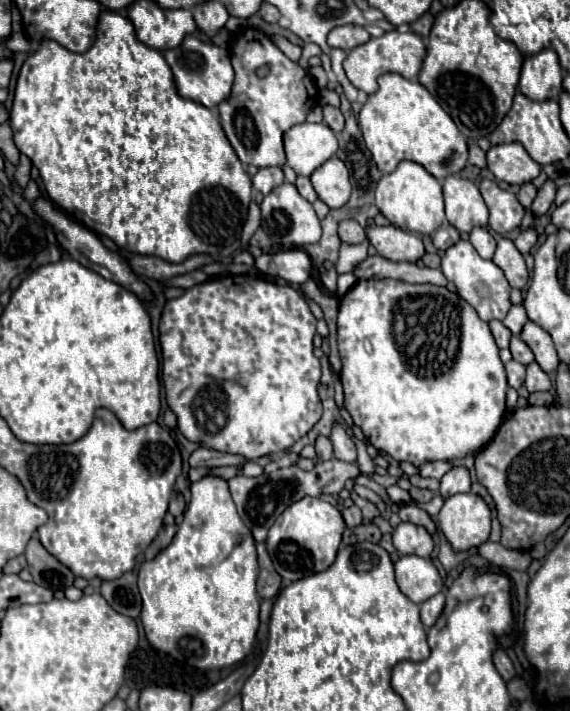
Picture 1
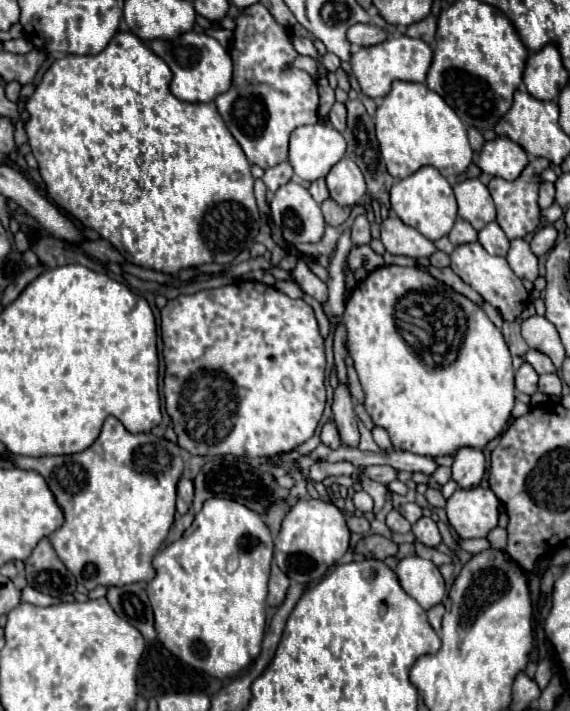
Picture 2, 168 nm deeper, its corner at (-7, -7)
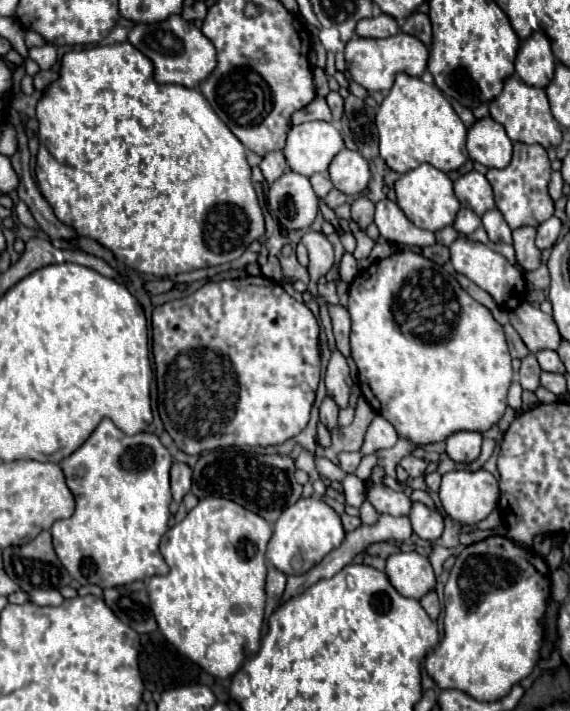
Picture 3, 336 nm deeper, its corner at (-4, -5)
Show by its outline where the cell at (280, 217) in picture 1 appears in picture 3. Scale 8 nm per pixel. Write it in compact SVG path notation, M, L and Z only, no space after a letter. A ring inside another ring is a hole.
M289 170L269 186L267 208L285 230L309 228L317 216L319 198L307 176Z

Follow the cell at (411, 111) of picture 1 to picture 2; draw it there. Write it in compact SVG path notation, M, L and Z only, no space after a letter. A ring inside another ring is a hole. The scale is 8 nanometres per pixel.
M394 80L392 90L376 110L376 138L390 176L408 178L422 166L434 166L442 176L464 174L472 162L466 126L456 112L426 84Z

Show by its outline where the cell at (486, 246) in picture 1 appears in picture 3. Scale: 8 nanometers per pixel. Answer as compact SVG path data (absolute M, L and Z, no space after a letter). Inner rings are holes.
M497 208L483 214L483 228L487 230L491 242L503 242L503 244L513 242L511 240L511 228L509 228L509 224L505 222L503 214Z

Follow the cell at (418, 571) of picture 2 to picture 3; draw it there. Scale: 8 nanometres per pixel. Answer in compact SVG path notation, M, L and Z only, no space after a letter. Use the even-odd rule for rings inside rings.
M399 552L387 558L385 574L395 590L407 598L419 600L435 588L435 574L429 558L417 552Z

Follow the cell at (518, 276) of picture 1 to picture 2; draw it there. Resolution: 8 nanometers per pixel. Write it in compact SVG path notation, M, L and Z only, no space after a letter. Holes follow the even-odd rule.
M520 238L512 240L506 260L508 260L512 272L518 278L530 280L530 282L534 282L538 278L538 260L532 254L532 250L530 250L530 246L528 246L526 240L520 240Z

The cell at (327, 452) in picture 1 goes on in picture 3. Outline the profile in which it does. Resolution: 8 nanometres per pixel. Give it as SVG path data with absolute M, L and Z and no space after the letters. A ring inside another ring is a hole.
M325 396L321 408L319 408L319 414L321 414L321 422L333 430L337 428L337 412L339 412L339 406L335 404L335 400L331 396Z

